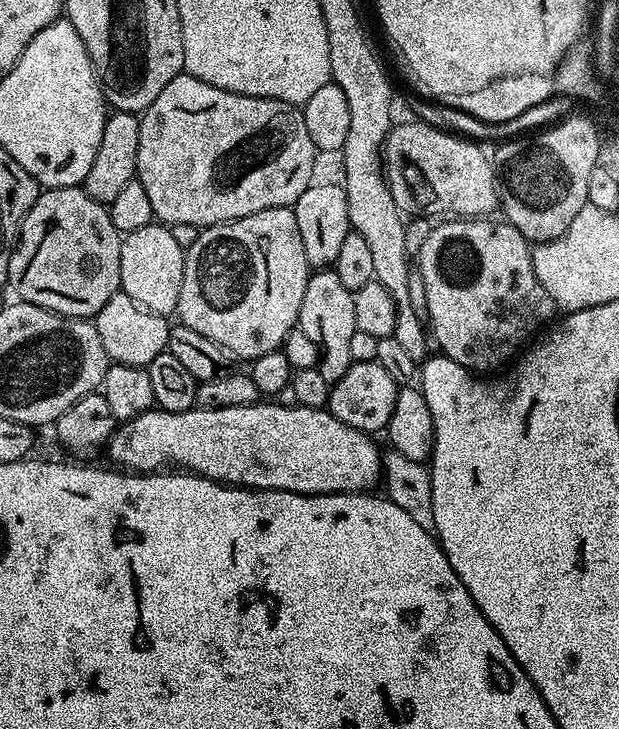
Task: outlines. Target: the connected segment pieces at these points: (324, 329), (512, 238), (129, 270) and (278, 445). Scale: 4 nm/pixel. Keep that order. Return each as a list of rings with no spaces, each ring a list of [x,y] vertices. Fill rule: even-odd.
[[[316,270],[309,275],[306,294],[302,294],[298,328],[317,346],[322,378],[326,378],[329,385],[336,384],[338,378],[342,378],[342,374],[346,374],[346,370],[354,363],[350,354],[350,338],[354,338],[357,330],[354,322],[354,294],[342,286],[342,278],[338,278],[335,270]]]
[[[448,218],[437,223],[440,225],[425,238],[420,248],[428,260],[418,264],[426,286],[426,302],[429,304],[426,324],[431,339],[443,355],[473,374],[492,374],[503,369],[558,312],[554,298],[546,294],[542,282],[538,282],[538,274],[534,274],[528,239],[510,223],[491,224],[490,221],[488,218]],[[444,255],[452,256],[452,260],[440,260]]]
[[[160,222],[127,233],[120,241],[121,289],[131,300],[146,306],[146,310],[165,318],[171,317],[182,294],[185,251],[174,239],[171,227]]]
[[[257,402],[250,406],[226,406],[225,408],[202,408],[194,406],[185,412],[166,412],[163,410],[153,410],[143,412],[133,420],[123,421],[113,432],[106,445],[106,453],[113,460],[113,465],[119,466],[124,470],[131,470],[136,474],[152,474],[163,464],[177,464],[177,469],[187,470],[197,476],[205,476],[208,480],[214,480],[229,486],[243,486],[245,488],[255,488],[257,490],[271,490],[273,492],[301,492],[304,496],[324,496],[328,492],[364,492],[372,490],[382,476],[382,452],[376,449],[376,444],[369,433],[362,430],[354,430],[354,426],[346,426],[346,422],[338,422],[331,412],[324,408],[305,408],[297,406],[287,408],[275,402]]]

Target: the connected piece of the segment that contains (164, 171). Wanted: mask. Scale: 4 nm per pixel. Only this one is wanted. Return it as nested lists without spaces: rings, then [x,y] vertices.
[[[181,74],[173,78],[162,89],[162,94],[150,102],[150,106],[139,113],[140,129],[138,130],[138,158],[136,159],[135,179],[142,182],[142,190],[150,197],[153,217],[165,225],[194,224],[227,224],[229,220],[246,218],[250,214],[258,214],[271,208],[292,208],[296,200],[313,183],[312,171],[316,168],[318,150],[310,138],[310,130],[306,130],[303,111],[295,104],[287,104],[274,98],[254,98],[246,94],[234,94],[230,90],[218,90],[218,86],[210,86],[210,82],[202,82],[198,78]]]

